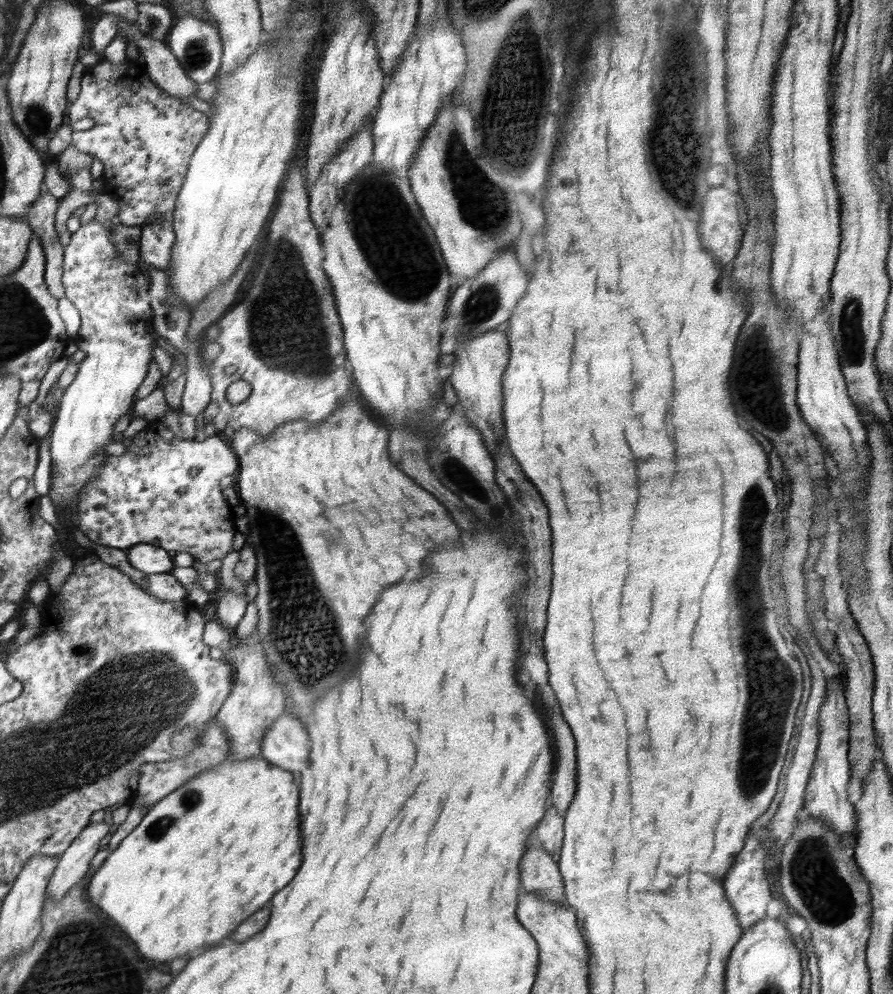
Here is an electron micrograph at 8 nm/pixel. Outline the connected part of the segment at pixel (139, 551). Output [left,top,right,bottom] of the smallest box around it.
[127,543,175,575]

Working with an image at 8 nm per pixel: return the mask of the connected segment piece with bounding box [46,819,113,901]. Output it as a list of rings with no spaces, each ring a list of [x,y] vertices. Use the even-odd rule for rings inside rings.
[[[102,819],[101,822],[90,824],[82,831],[82,834],[78,835],[78,839],[74,840],[65,854],[58,857],[60,863],[53,873],[46,892],[48,900],[52,897],[54,901],[60,901],[70,891],[70,888],[88,874],[91,860],[99,851],[100,840],[112,831],[113,827]]]

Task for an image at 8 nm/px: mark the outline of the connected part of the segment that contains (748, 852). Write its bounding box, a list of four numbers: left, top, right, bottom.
[724,836,771,932]

